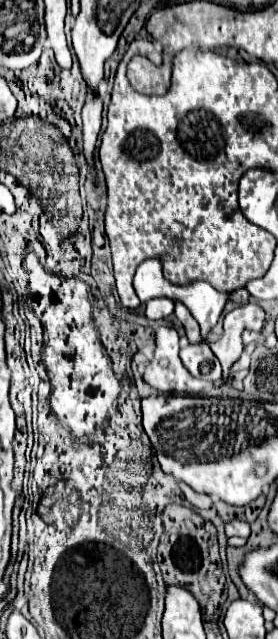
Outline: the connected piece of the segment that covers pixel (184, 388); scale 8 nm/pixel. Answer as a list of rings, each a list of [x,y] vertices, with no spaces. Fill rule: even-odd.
[[[170,326],[156,328],[156,352],[152,362],[144,370],[144,382],[148,382],[158,392],[178,392],[178,394],[198,394],[208,382],[196,380],[184,368],[180,360],[178,332]]]

